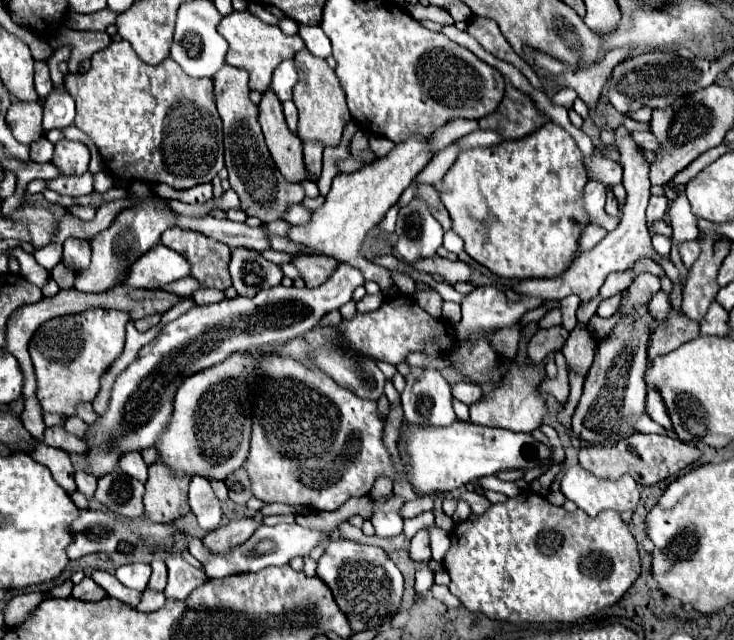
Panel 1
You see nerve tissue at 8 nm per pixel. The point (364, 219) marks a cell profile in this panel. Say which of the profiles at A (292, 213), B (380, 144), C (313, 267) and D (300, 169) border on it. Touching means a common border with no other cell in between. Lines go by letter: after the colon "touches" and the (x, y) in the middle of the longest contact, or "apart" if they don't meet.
A: touches (305, 223)
B: touches (386, 154)
C: touches (327, 257)
D: apart

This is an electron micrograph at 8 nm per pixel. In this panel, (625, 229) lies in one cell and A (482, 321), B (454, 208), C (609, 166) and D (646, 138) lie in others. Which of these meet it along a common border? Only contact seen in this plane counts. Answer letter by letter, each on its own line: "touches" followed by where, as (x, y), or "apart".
A: touches (533, 296)
B: touches (552, 276)
C: touches (622, 172)
D: touches (635, 141)

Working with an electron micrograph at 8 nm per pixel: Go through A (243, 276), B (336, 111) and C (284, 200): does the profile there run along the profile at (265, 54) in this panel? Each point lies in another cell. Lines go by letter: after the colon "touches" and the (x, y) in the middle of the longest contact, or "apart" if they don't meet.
A: apart
B: touches (297, 52)
C: touches (241, 68)

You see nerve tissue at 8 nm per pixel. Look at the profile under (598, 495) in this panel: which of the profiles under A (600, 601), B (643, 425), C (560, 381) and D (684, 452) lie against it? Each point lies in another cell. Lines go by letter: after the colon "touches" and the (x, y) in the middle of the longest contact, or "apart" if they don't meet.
A: touches (598, 512)
B: apart
C: apart
D: touches (610, 478)

